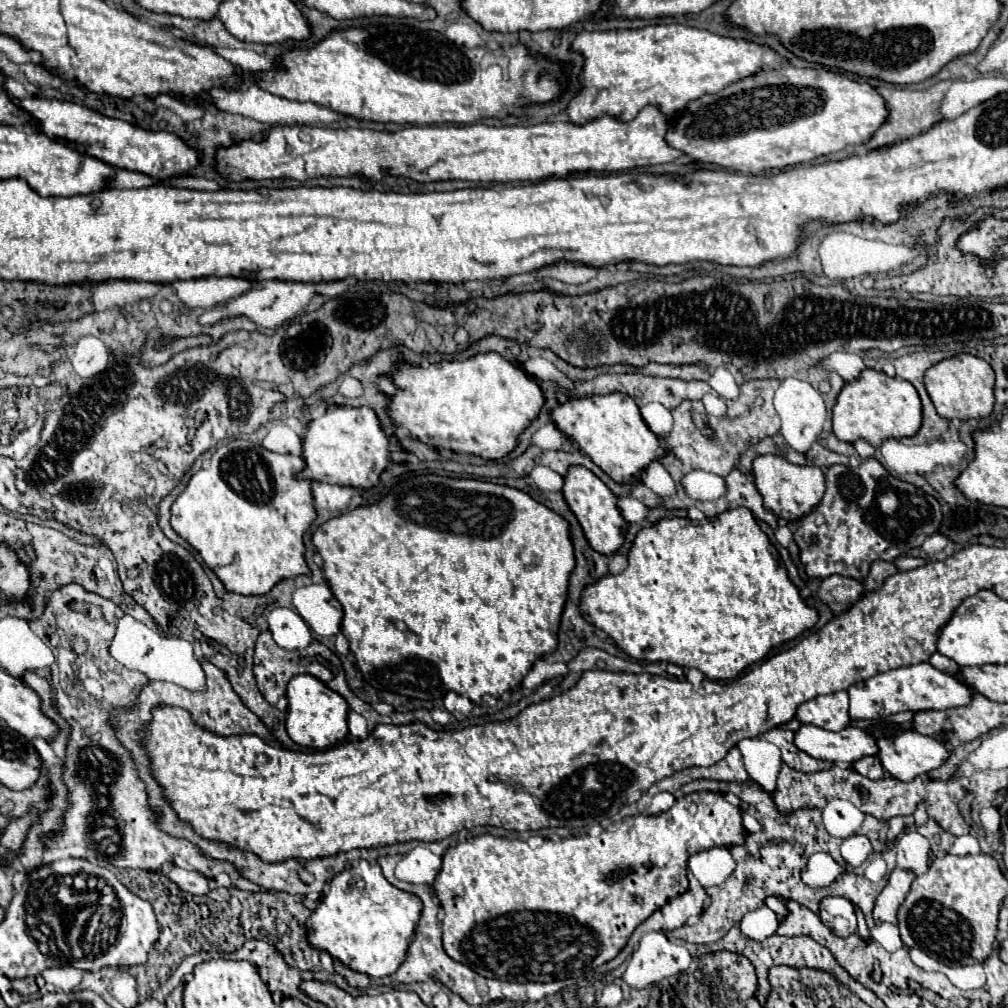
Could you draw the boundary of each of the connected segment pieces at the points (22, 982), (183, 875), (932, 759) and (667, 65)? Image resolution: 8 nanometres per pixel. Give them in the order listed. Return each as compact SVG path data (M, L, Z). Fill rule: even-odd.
M26 977L26 979L14 979L12 981L14 989L20 993L20 995L36 995L38 993L38 985L34 979Z
M166 865L162 869L162 875L170 877L182 891L188 891L188 893L194 893L194 895L206 895L210 893L210 879L204 877L202 873L196 873L196 871L186 871L186 869L180 869L180 867L174 867L174 865Z
M876 725L876 727L872 727L872 733L876 733L876 737L878 737L878 747L880 747L878 759L882 761L884 769L900 781L912 781L914 777L918 777L922 773L938 769L940 765L944 765L950 759L950 751L946 749L944 741L938 741L928 735L920 735L912 729L900 729L900 727L890 729L884 725ZM880 729L888 729L888 737L884 737L884 733L880 733Z
M648 25L642 29L578 33L572 49L586 57L584 89L570 101L572 123L586 123L602 115L632 121L646 105L660 105L662 113L676 115L694 99L718 93L728 85L758 73L762 67L780 67L782 55L766 45L722 37L690 25Z

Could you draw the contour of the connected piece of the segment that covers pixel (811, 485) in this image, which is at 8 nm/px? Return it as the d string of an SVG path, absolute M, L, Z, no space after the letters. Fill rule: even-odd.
M760 455L754 459L754 477L756 487L764 497L764 507L774 511L778 517L792 521L808 515L816 505L820 505L820 497L824 495L824 471L820 467L800 467L792 465L780 455Z

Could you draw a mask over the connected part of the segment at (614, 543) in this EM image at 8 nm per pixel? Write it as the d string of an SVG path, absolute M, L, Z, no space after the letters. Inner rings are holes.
M570 467L566 479L564 479L564 489L562 489L570 509L574 511L576 519L580 521L584 535L588 537L588 543L592 549L604 555L614 555L620 545L624 543L624 531L628 529L626 519L622 517L618 509L618 497L586 467Z

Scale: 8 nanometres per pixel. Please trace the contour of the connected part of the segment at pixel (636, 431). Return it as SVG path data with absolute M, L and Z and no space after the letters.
M624 393L596 395L588 399L568 399L552 411L552 419L578 447L616 483L634 483L652 461L664 457L664 443L650 431L636 401Z

